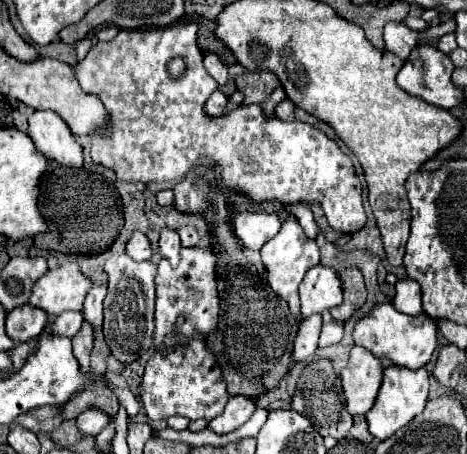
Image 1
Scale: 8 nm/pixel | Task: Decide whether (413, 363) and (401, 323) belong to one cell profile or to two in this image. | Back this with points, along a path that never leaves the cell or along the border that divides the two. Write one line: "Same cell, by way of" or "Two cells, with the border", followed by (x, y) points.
Same cell, by way of (402, 343)

